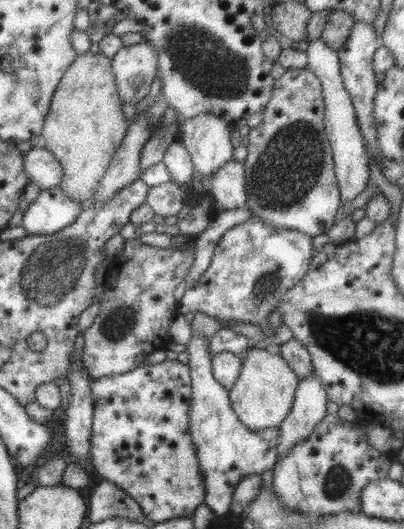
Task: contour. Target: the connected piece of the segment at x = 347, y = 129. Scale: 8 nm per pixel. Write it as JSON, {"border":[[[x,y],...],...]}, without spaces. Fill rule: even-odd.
{"border":[[[320,39],[310,41],[305,50],[307,62],[305,68],[311,71],[320,83],[320,90],[324,102],[323,126],[327,141],[333,153],[333,170],[340,190],[341,204],[349,202],[366,189],[368,181],[368,158],[364,150],[364,140],[357,125],[355,111],[348,92],[344,89],[340,75],[339,57],[337,50],[325,45]]]}

